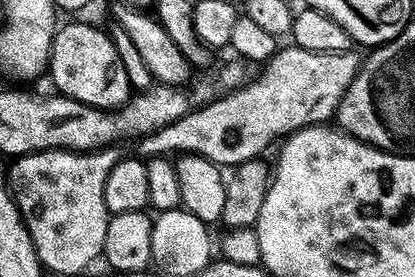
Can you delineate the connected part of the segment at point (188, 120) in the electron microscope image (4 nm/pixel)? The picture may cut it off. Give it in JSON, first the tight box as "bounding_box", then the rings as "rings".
{"bounding_box":[140,46,363,170],"rings":[[[296,46],[282,47],[277,55],[264,67],[265,74],[258,78],[254,84],[246,86],[230,94],[222,95],[213,101],[196,116],[190,114],[179,122],[164,128],[162,132],[154,136],[147,136],[140,141],[140,155],[145,158],[169,158],[176,154],[187,156],[202,156],[204,160],[210,160],[213,164],[225,170],[234,170],[241,164],[264,157],[273,143],[284,141],[294,132],[301,132],[304,128],[316,128],[325,126],[336,117],[339,106],[347,94],[349,87],[363,63],[362,57],[357,57],[356,51],[343,54],[311,54],[311,50],[303,50]]]}

